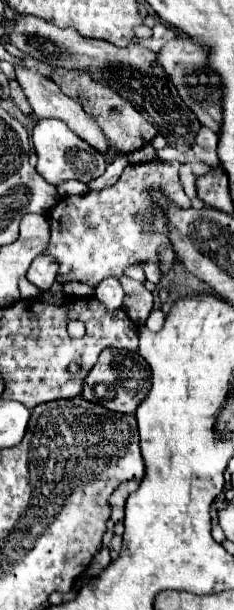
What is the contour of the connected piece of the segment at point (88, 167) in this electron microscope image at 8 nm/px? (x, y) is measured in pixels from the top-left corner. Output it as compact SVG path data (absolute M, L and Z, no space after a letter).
M57 118L37 120L31 138L35 144L35 152L39 156L37 172L49 184L59 184L59 182L71 180L71 178L89 184L91 180L99 178L105 172L105 166L107 166L105 158L93 146L89 146L83 138L79 138L73 130L69 130L69 126L65 126L65 122L59 122Z

